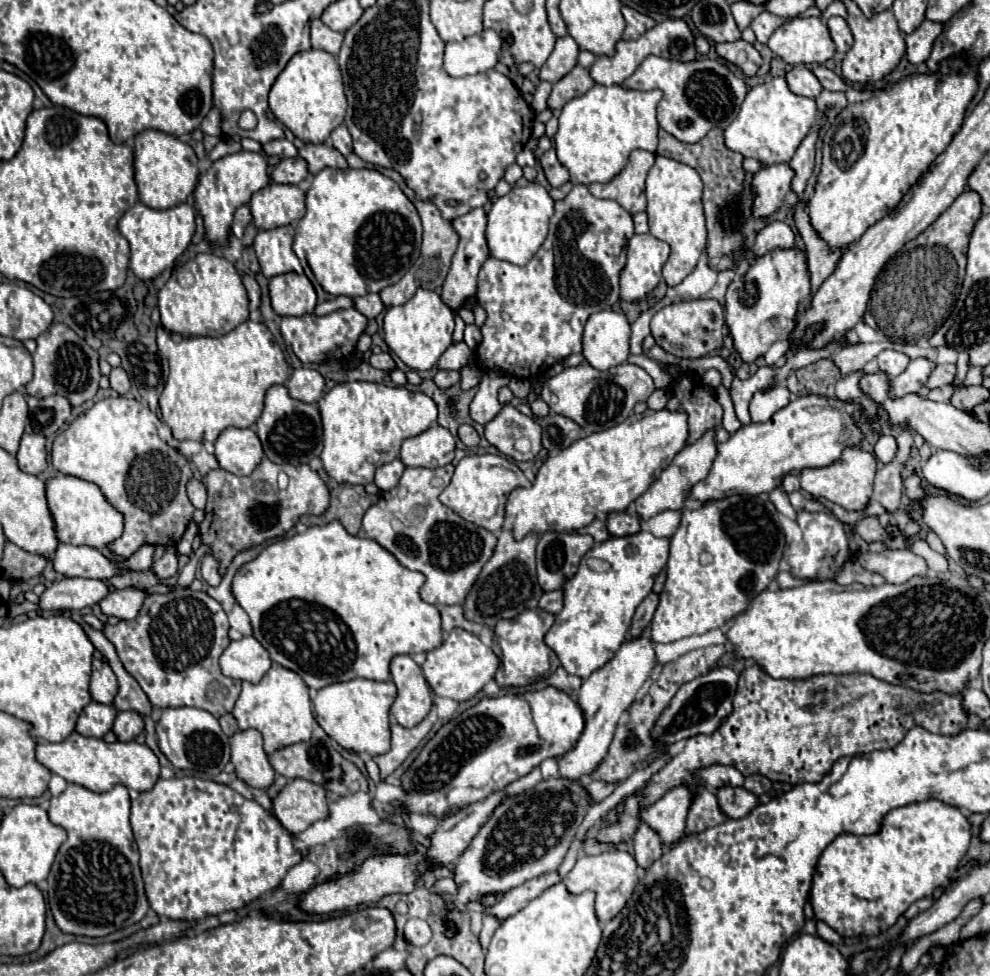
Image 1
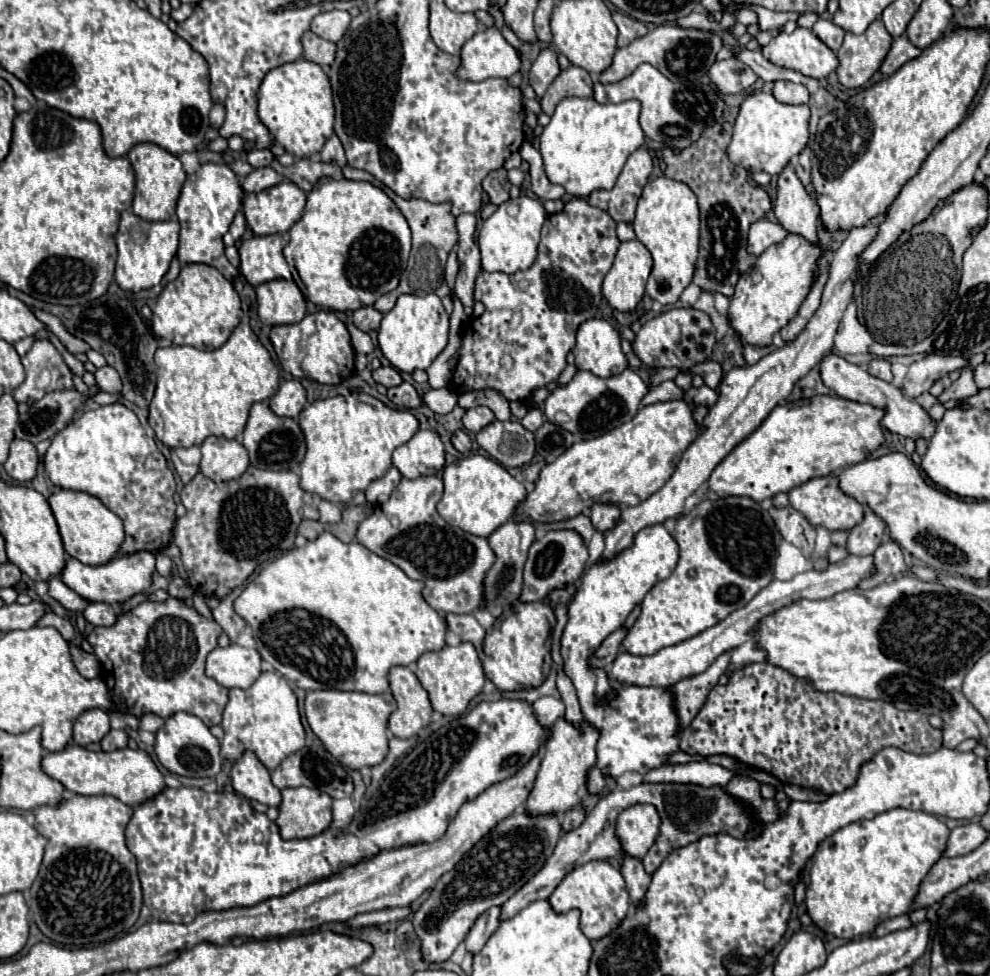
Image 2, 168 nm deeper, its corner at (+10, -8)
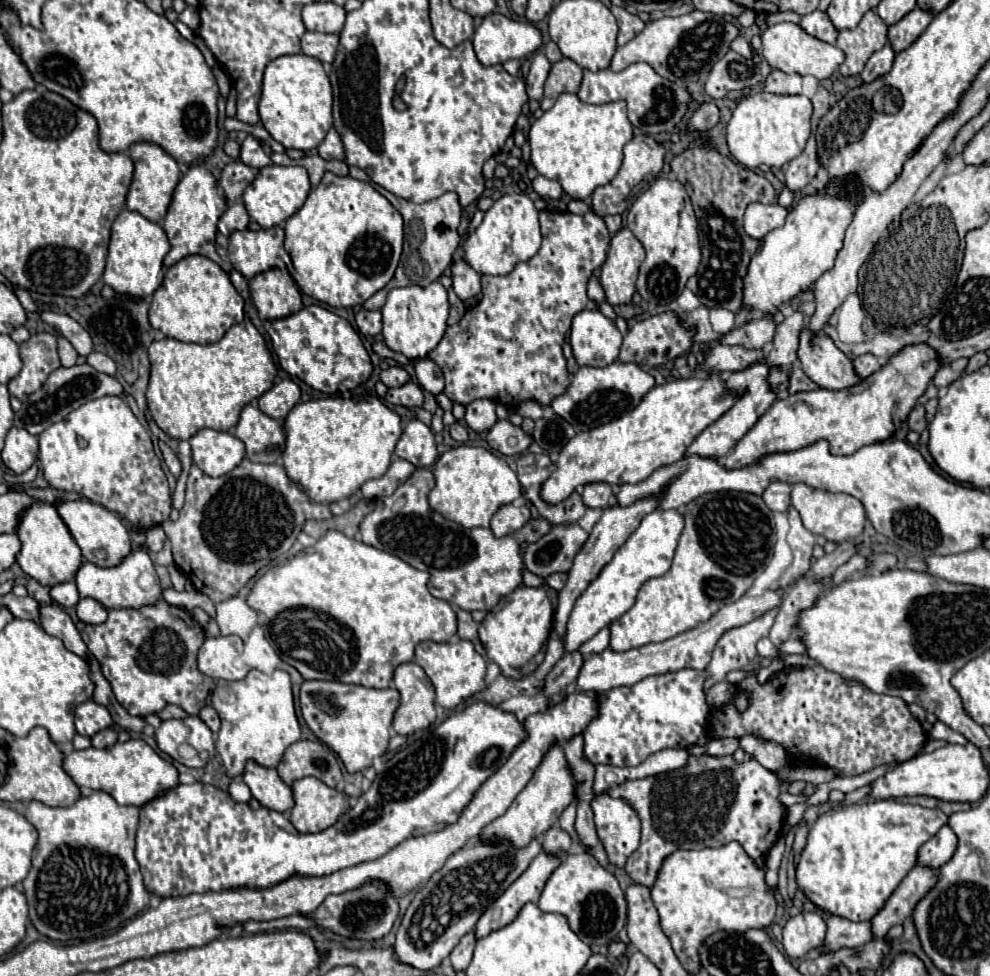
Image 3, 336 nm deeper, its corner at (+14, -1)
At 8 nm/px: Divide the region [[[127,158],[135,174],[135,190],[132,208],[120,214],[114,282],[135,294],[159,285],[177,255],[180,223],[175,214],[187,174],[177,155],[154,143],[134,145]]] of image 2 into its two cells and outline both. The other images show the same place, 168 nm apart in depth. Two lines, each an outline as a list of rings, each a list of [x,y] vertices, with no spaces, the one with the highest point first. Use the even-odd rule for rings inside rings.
[[[146,142],[131,147],[127,158],[135,174],[132,212],[149,222],[175,220],[178,198],[187,176],[178,156],[154,143]]]
[[[132,209],[122,212],[115,236],[118,256],[114,282],[124,291],[133,294],[159,285],[171,265],[170,262],[177,255],[179,234],[180,223],[177,219],[149,222],[135,215]]]

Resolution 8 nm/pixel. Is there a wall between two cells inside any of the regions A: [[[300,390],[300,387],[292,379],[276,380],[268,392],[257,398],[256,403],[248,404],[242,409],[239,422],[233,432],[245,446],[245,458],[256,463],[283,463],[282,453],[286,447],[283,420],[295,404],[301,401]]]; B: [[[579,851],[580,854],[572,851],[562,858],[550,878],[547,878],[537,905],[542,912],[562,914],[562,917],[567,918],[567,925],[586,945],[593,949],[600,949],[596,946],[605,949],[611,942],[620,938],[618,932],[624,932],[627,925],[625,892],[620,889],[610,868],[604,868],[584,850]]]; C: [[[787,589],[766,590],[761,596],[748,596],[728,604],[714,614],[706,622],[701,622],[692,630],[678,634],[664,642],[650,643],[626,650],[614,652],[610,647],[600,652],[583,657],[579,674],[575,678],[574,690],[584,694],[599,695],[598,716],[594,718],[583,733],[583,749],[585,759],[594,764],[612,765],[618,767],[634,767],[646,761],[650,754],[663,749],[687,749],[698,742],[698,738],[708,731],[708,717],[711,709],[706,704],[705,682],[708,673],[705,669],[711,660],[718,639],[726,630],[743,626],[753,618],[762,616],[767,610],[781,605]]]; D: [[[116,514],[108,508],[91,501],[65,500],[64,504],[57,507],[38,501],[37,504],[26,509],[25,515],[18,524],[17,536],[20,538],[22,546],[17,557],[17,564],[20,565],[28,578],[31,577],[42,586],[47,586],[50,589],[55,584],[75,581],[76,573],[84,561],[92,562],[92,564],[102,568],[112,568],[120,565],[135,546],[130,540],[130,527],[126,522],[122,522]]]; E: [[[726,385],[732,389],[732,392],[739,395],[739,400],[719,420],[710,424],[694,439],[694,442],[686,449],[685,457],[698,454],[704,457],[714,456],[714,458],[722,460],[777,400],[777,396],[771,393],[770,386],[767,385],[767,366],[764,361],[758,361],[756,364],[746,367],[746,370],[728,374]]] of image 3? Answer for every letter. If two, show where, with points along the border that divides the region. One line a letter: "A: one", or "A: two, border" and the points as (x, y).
A: two, border (256, 403), (262, 411), (282, 423)
B: one
C: two, border (704, 670), (683, 667), (658, 675), (648, 675), (631, 685), (621, 685), (598, 694)
D: two, border (56, 507), (57, 513), (68, 528), (69, 533), (81, 551), (81, 556), (85, 560)
E: one

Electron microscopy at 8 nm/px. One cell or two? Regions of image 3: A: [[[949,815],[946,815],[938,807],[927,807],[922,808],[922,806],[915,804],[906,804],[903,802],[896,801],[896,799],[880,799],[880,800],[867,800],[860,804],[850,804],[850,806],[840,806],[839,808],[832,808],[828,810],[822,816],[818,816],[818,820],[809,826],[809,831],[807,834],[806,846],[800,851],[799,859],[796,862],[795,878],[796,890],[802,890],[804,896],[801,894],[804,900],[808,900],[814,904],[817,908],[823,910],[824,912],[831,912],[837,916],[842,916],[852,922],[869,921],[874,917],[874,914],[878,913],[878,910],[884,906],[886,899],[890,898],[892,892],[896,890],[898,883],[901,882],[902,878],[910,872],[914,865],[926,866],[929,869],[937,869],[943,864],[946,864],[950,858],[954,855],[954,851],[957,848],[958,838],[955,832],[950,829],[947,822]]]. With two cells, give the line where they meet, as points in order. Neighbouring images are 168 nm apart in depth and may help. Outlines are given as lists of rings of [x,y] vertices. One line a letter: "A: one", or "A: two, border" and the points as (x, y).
A: two, border (946, 822), (917, 851), (917, 857), (914, 860), (915, 864)

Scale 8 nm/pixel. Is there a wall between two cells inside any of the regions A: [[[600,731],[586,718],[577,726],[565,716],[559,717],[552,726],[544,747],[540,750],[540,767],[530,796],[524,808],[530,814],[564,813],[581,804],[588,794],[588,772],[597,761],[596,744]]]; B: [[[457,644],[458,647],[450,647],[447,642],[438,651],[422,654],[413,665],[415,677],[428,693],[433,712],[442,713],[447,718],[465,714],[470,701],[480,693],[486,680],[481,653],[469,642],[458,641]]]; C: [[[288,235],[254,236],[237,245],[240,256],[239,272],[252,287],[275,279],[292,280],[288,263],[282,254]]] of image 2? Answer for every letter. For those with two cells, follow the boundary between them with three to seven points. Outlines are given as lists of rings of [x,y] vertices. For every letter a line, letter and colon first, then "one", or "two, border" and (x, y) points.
A: one
B: one
C: one

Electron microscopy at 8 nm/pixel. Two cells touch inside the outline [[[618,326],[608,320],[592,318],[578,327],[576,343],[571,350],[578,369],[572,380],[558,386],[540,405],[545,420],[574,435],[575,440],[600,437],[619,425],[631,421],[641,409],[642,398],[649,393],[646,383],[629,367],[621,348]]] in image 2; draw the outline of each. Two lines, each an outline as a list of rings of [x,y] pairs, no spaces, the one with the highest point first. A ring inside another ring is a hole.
[[[595,317],[584,321],[578,327],[576,343],[571,350],[577,369],[602,378],[622,373],[629,363],[620,341],[618,326],[608,320]]]
[[[632,368],[607,378],[597,377],[589,371],[578,370],[568,384],[556,387],[540,408],[545,420],[569,431],[575,440],[580,442],[600,437],[619,425],[631,421],[635,413],[641,409],[642,398],[649,393],[648,391],[646,383]]]

